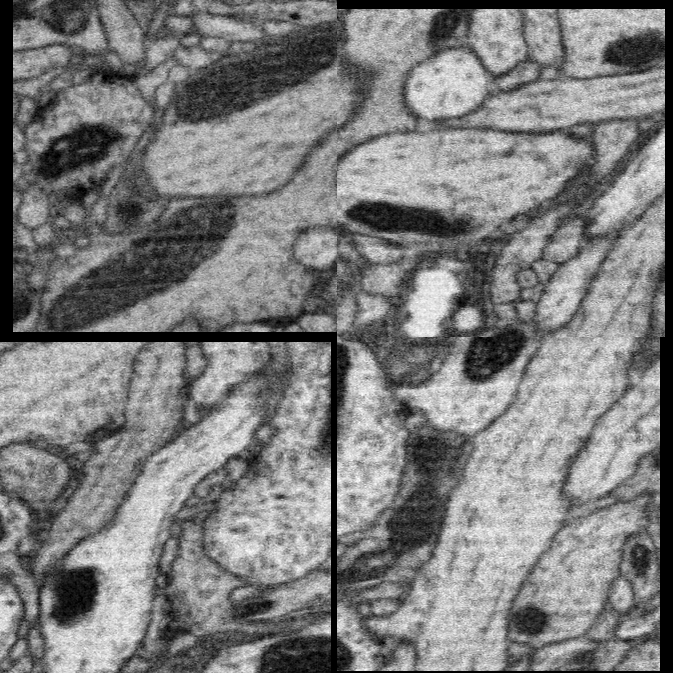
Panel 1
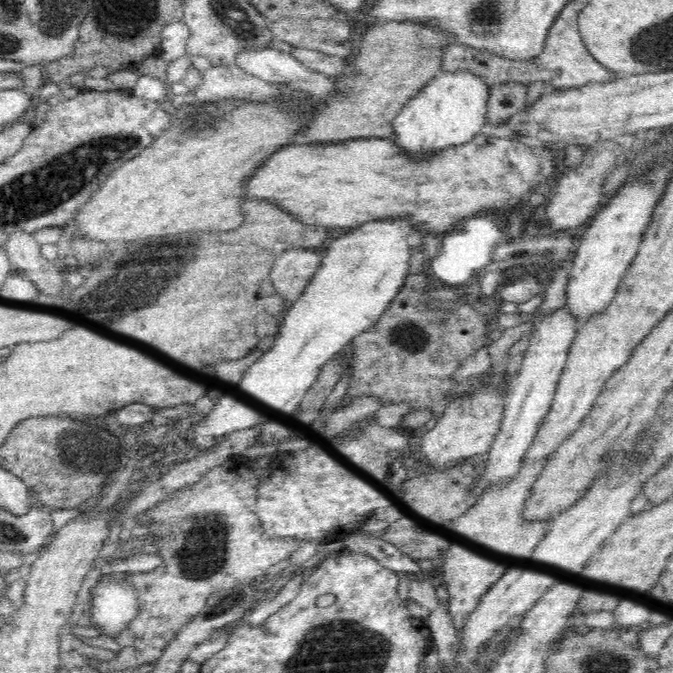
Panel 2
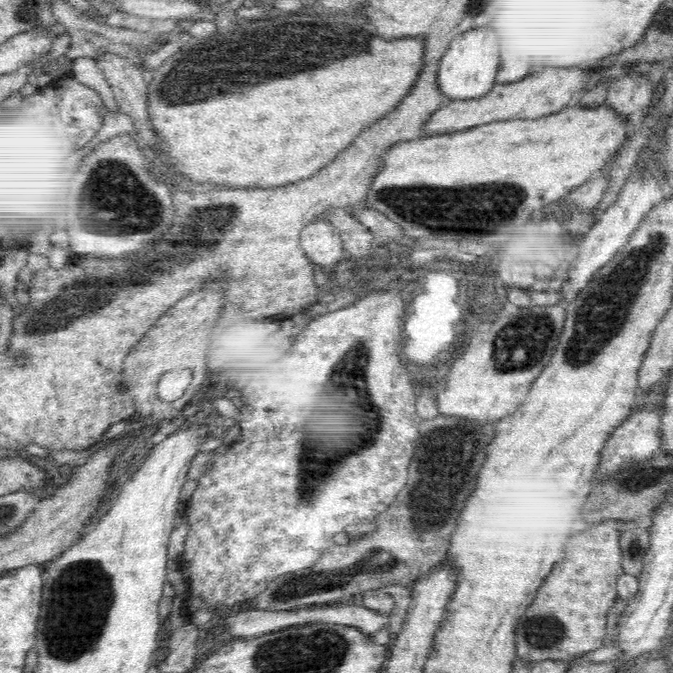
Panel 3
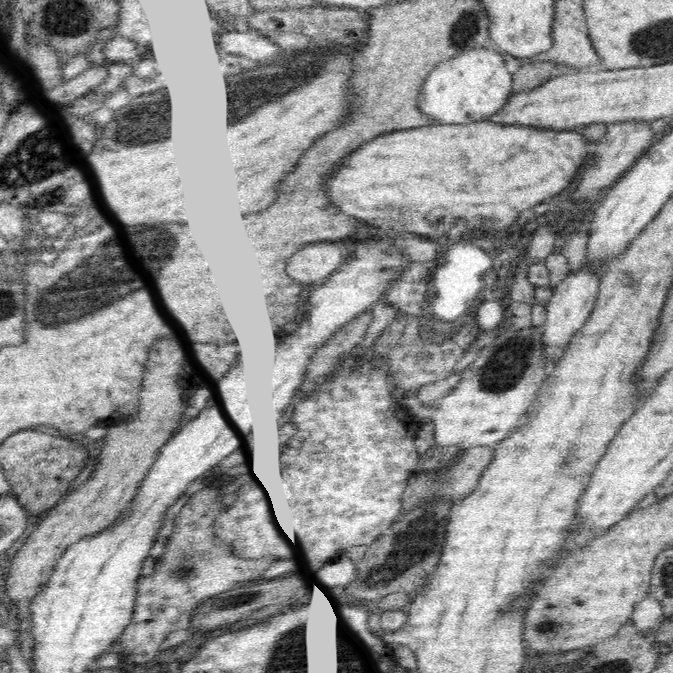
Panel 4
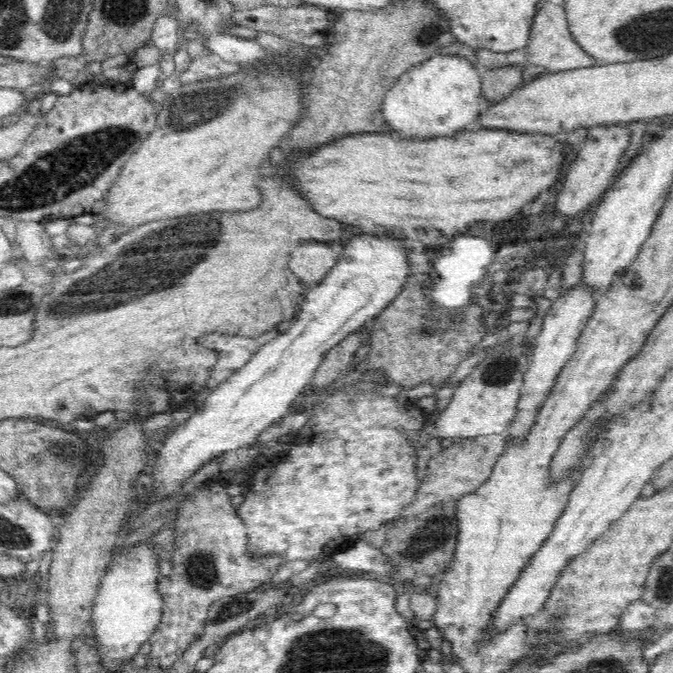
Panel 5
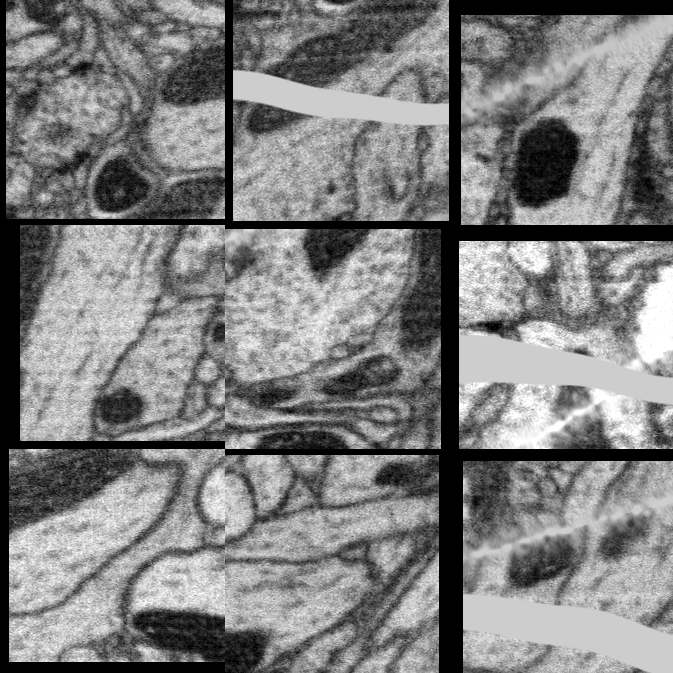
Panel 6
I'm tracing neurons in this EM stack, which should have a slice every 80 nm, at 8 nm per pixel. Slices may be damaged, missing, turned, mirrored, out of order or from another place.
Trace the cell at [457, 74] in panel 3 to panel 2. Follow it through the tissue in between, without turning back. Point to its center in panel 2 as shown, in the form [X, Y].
[448, 113]

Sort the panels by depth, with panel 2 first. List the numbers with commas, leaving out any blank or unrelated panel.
2, 5, 4, 1, 6, 3

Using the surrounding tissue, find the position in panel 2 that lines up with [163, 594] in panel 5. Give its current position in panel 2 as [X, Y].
[155, 585]

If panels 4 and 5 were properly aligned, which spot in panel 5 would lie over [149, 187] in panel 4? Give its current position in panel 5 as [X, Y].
[196, 170]

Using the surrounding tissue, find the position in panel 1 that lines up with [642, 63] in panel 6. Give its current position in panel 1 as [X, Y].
[169, 498]

